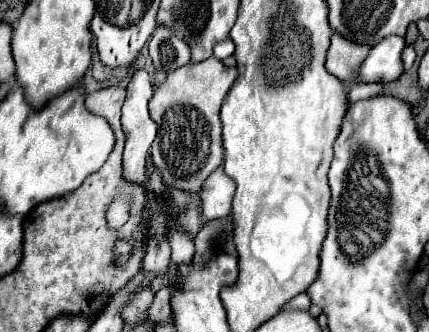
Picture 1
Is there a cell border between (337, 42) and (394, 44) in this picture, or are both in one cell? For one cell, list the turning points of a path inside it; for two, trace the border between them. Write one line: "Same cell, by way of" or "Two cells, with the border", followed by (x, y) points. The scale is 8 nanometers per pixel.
Two cells, with the border (359, 81), (358, 72), (362, 67), (363, 61), (365, 61), (365, 59), (369, 56), (372, 46)

